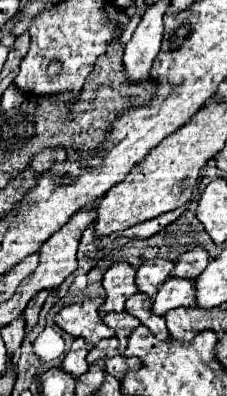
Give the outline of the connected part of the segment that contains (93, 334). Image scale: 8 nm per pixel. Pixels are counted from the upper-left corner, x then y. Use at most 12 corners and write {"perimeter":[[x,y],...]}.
{"perimeter":[[103,298],[65,306],[55,324],[93,346],[113,338],[99,316]]}

